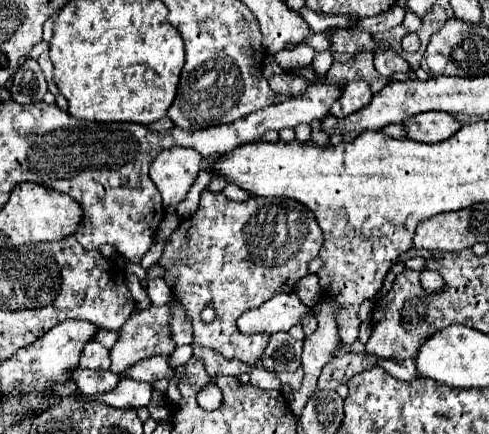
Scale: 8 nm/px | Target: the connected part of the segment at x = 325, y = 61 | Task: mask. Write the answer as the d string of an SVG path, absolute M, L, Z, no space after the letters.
M318 51L316 57L314 57L314 61L312 61L312 67L314 67L314 73L316 73L314 83L318 83L318 81L324 79L326 71L330 69L330 65L332 65L332 53L330 51Z

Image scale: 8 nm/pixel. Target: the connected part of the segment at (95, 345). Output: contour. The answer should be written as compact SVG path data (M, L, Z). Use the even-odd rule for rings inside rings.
M88 341L82 355L80 355L80 369L108 369L110 367L110 355L108 349L102 347L98 341Z

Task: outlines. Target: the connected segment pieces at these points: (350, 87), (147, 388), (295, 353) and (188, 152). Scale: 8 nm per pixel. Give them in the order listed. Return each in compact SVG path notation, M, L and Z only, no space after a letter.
M364 79L352 81L342 89L340 99L336 99L336 103L330 107L330 115L334 115L334 117L350 115L350 113L362 109L370 99L372 99L370 83L366 83Z
M120 379L118 387L106 395L96 397L98 401L112 405L112 407L120 407L120 409L128 409L128 407L144 407L148 405L148 395L152 393L152 385L150 383L136 383L134 379Z
M280 331L276 335L270 335L270 343L262 355L262 365L274 373L296 371L300 367L300 355L302 343L294 341L292 335Z
M170 147L156 155L150 165L150 179L162 195L168 213L176 213L180 201L186 199L200 171L202 155L186 147Z

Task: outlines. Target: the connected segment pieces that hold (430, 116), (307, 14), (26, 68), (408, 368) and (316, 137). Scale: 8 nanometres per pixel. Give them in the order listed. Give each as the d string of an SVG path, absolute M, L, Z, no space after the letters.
M426 111L404 121L410 139L420 143L440 143L452 137L462 123L444 111Z
M302 7L298 11L298 15L312 27L314 33L320 33L320 31L326 31L330 27L348 27L352 23L356 23L356 19L344 19L344 17L326 17L324 13L316 13L316 11L308 11L306 7Z
M26 59L12 77L12 99L22 105L30 105L36 101L42 101L42 97L48 93L48 83L44 79L44 73L34 59Z
M378 359L378 365L382 365L400 381L412 381L418 375L412 359Z
M314 120L310 124L312 133L311 133L311 142L321 147L325 147L330 143L330 137L320 129L321 121Z

